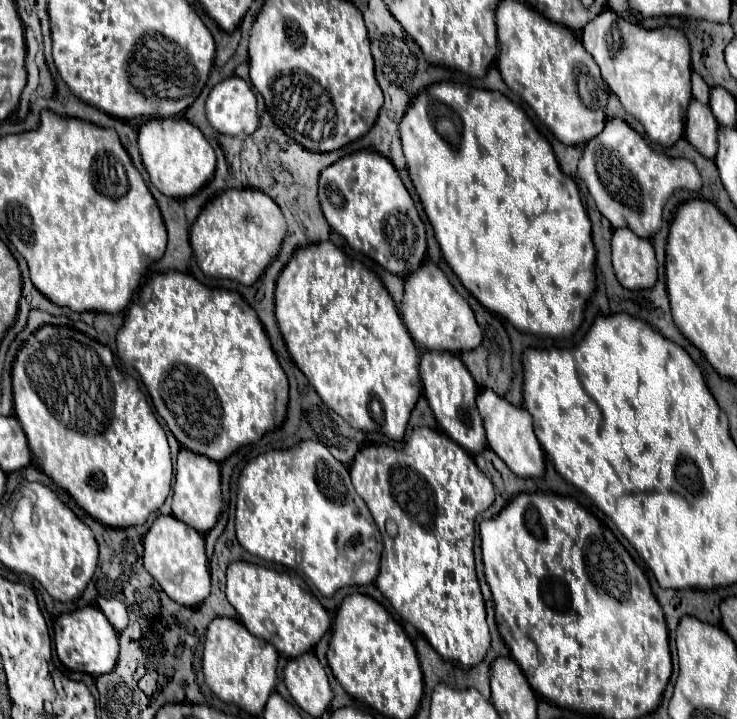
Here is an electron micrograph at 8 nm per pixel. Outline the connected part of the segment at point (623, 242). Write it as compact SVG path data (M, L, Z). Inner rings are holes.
M617 228L611 242L611 262L617 280L627 290L647 290L657 282L653 244L629 228Z

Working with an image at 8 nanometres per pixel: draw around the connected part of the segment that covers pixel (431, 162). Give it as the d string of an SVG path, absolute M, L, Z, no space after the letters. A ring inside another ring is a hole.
M437 82L421 90L417 98L411 102L409 112L405 112L401 120L401 144L403 144L403 154L407 158L407 170L411 166L411 180L415 184L417 194L421 196L427 218L433 224L435 238L441 246L443 258L451 266L451 270L457 274L461 284L485 308L489 308L489 312L503 316L521 332L545 334L545 336L557 336L557 338L571 336L583 322L585 304L595 290L595 246L591 240L591 222L581 204L577 184L559 168L551 144L533 128L525 112L517 108L501 92L479 90L479 88L471 88L465 84L453 84L453 82Z

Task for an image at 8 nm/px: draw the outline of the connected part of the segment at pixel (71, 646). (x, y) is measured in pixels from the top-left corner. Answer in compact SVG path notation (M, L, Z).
M85 606L69 614L61 614L53 626L53 632L55 632L55 652L67 668L87 672L91 676L101 676L115 668L119 656L119 636L113 624L97 606Z

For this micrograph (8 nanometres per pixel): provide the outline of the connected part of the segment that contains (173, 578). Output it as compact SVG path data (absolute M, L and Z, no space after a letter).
M157 516L143 538L143 548L145 570L177 604L197 606L205 600L205 596L209 596L209 564L205 556L205 542L199 532L195 532L175 516Z

